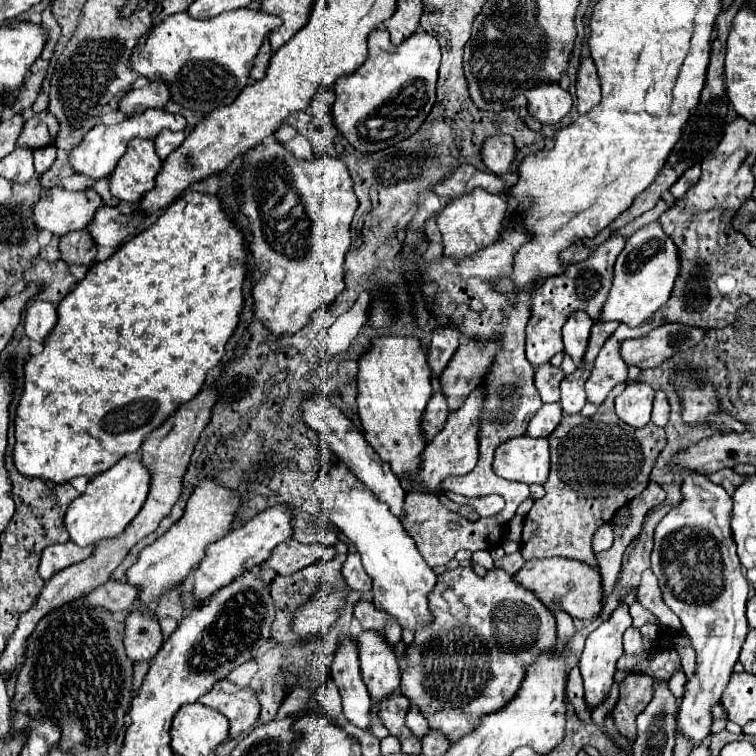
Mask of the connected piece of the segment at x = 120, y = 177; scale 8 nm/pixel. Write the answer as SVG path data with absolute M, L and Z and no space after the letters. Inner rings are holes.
M133 138L109 178L111 194L131 204L139 202L141 196L155 186L155 176L161 166L163 162L155 154L153 140Z

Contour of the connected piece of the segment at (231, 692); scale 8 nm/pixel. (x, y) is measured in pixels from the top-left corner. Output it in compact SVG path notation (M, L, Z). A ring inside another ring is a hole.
M219 680L199 702L221 712L229 720L229 738L237 738L259 718L257 694L251 688L239 688L227 680Z

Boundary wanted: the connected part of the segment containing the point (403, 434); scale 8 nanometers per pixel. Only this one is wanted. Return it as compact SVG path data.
M383 336L375 338L371 348L359 356L359 420L367 442L385 462L389 462L395 476L415 474L419 470L419 454L427 444L421 432L421 416L433 390L425 354L427 346L415 336Z

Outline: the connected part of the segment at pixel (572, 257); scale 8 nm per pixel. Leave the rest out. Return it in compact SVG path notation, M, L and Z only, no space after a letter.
M576 243L563 250L563 252L559 254L559 260L561 260L561 263L566 266L571 263L585 260L589 256L590 252L590 248L581 243Z

